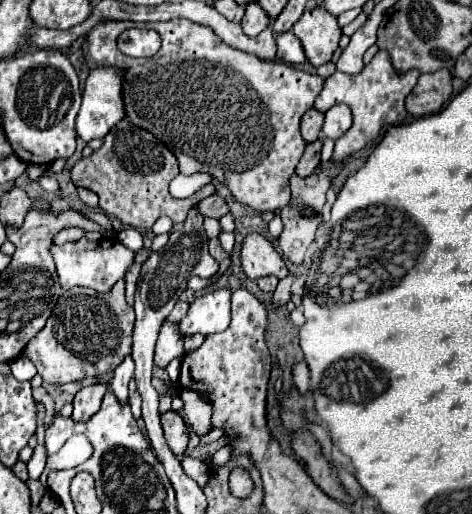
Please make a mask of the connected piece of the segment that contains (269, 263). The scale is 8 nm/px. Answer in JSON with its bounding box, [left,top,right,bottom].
[241,234,287,278]

